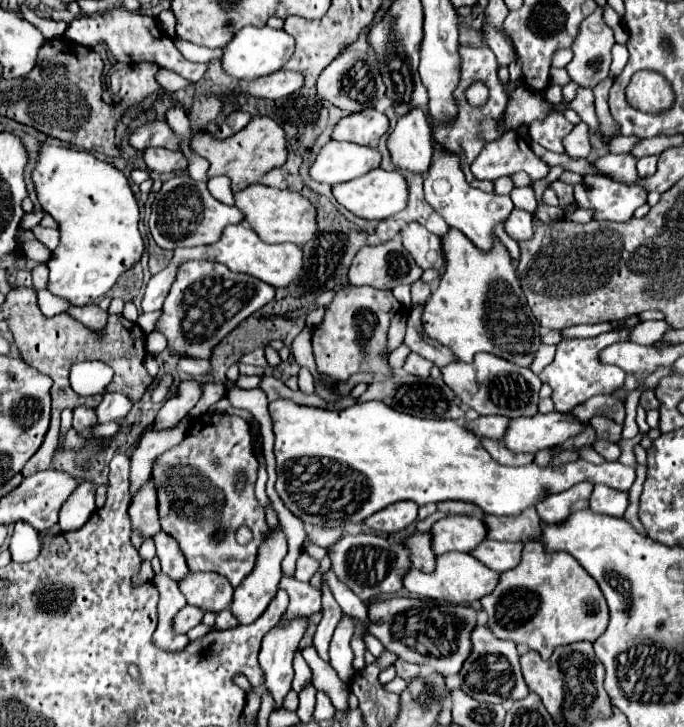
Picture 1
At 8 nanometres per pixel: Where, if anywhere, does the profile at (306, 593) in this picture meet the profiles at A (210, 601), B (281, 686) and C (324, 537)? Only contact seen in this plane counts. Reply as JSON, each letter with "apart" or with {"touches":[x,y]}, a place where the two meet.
{"A":"apart","B":{"touches":[295,617]},"C":"apart"}

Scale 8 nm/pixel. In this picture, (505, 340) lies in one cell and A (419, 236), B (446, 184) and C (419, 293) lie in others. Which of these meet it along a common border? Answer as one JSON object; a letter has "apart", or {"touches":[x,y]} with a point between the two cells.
{"A":{"touches":[441,244]},"B":{"touches":[472,241]},"C":{"touches":[429,296]}}

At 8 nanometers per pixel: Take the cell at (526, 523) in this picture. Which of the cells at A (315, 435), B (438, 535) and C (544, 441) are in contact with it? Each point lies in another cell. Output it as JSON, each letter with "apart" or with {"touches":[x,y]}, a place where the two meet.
{"A":{"touches":[508,516]},"B":{"touches":[485,525]},"C":"apart"}

